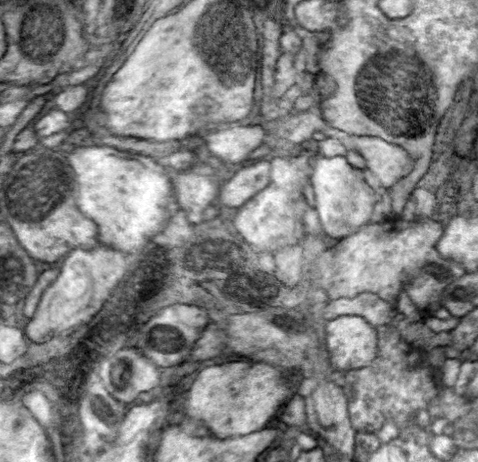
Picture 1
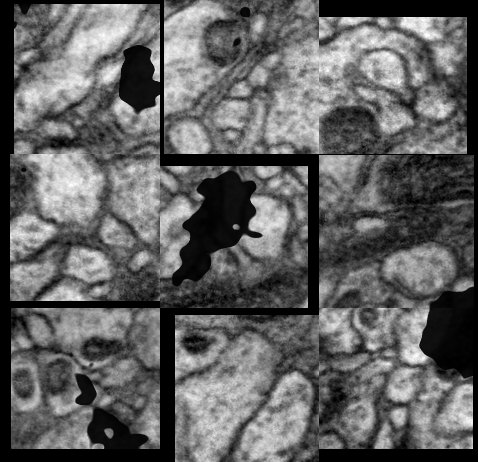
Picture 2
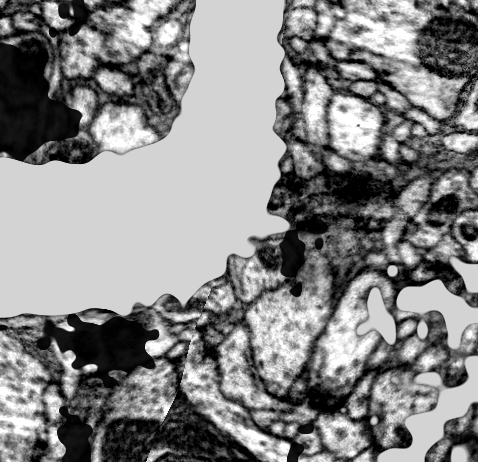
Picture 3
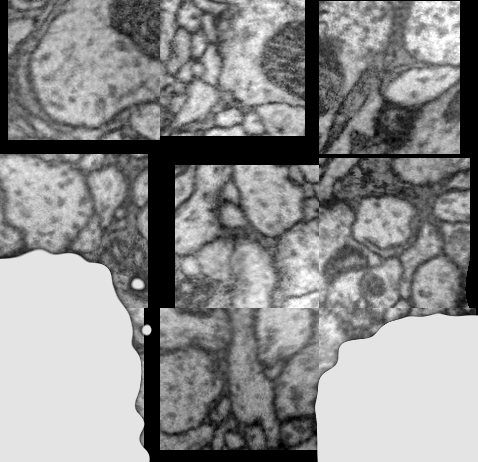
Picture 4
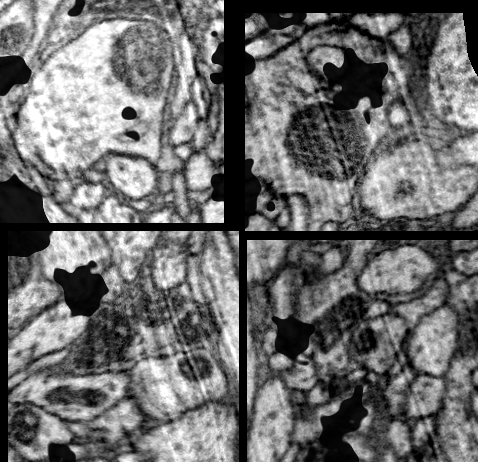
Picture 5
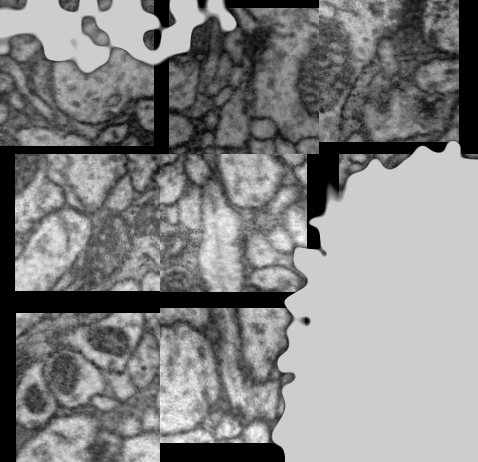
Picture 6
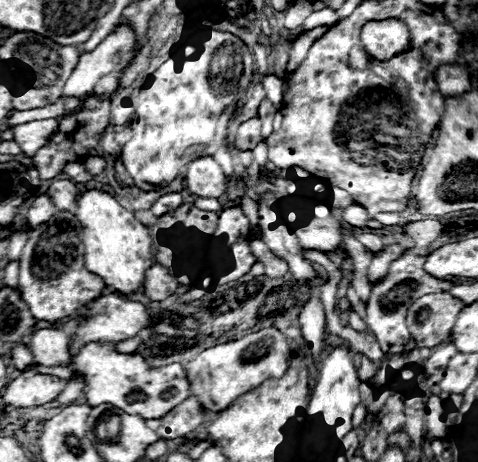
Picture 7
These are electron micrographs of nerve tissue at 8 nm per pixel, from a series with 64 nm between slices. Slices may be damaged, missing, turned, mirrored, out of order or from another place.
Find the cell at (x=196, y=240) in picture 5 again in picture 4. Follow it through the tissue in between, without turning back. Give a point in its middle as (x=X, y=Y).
(x=231, y=214)

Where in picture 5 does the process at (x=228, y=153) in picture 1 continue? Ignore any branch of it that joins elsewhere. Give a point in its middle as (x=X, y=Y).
(x=132, y=178)

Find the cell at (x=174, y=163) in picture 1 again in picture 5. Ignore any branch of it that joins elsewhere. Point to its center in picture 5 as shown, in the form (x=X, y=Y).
(x=90, y=195)

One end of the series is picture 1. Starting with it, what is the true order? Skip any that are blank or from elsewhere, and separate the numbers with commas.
1, 4, 6, 5, 7, 3, 2

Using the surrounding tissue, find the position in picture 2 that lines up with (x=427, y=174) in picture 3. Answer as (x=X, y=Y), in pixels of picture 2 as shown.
(x=337, y=265)

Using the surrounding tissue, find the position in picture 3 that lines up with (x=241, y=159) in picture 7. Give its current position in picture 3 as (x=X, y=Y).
(x=296, y=45)

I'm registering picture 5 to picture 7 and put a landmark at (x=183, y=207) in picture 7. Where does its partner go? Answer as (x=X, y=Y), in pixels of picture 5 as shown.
(x=104, y=197)

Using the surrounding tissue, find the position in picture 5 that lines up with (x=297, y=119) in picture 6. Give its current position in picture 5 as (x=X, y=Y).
(x=287, y=173)

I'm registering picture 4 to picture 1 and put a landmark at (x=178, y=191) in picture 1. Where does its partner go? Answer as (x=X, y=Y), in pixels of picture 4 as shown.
(x=95, y=195)

